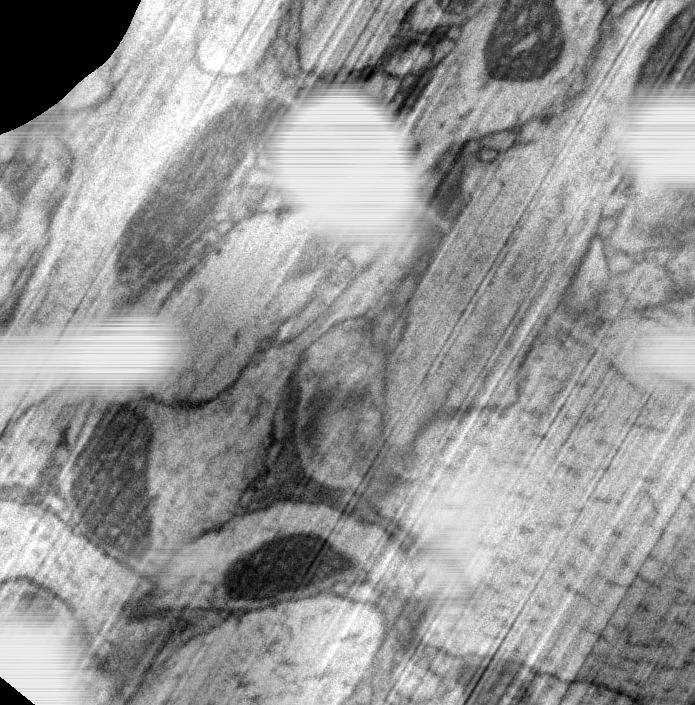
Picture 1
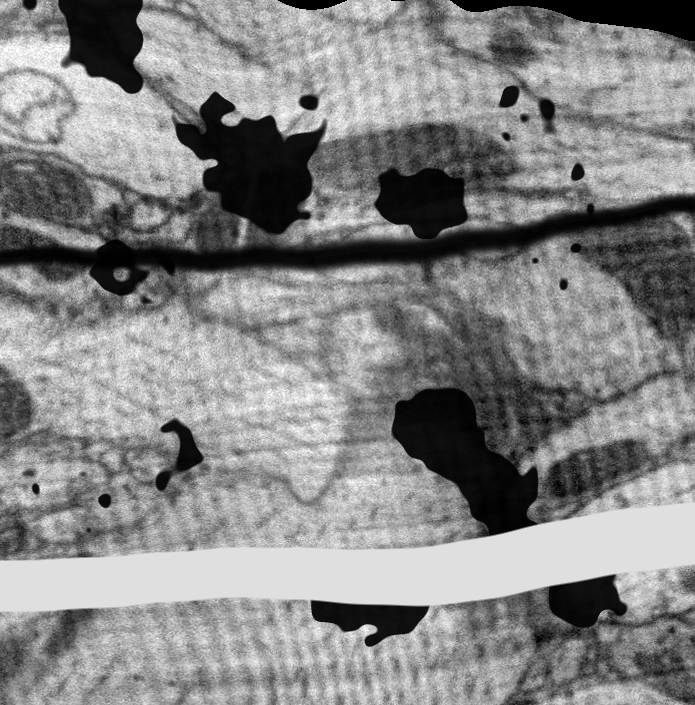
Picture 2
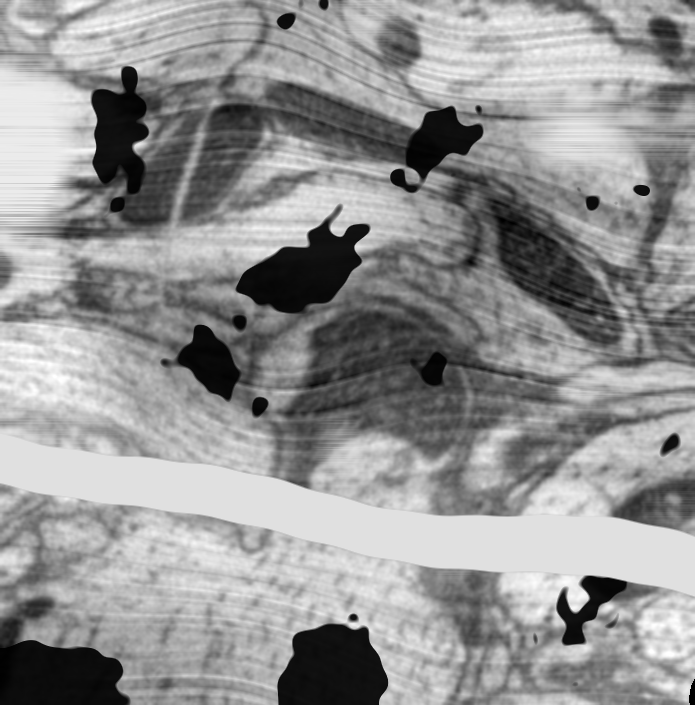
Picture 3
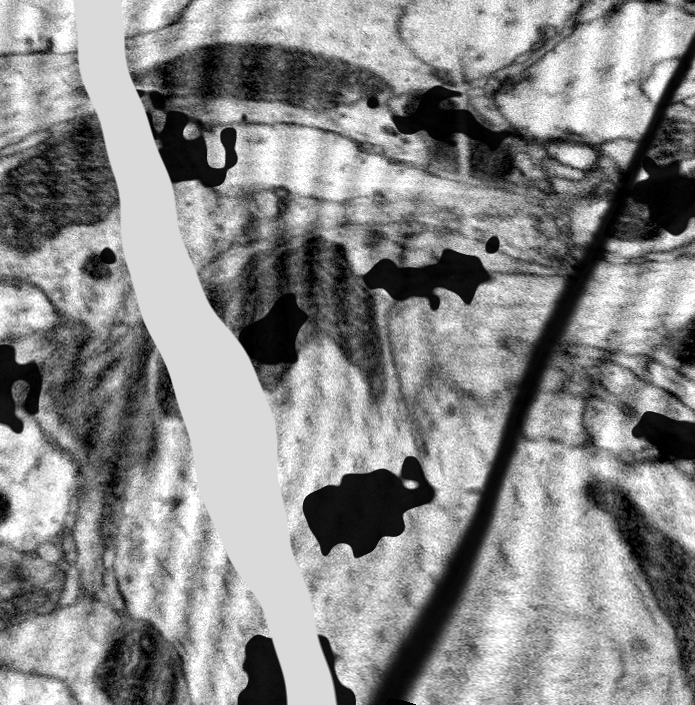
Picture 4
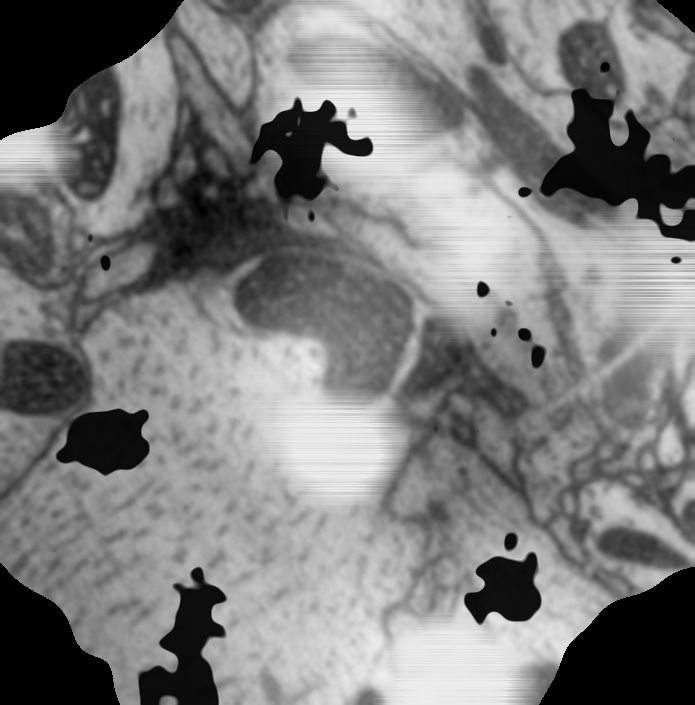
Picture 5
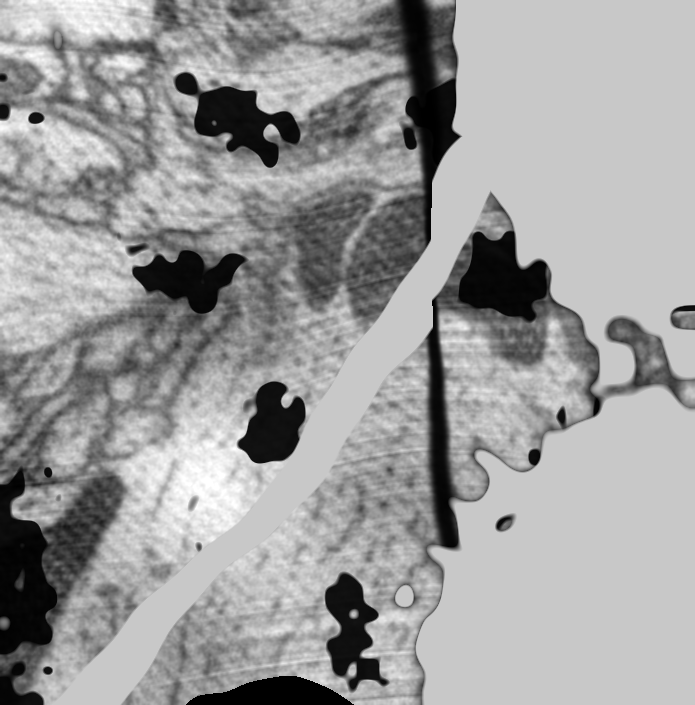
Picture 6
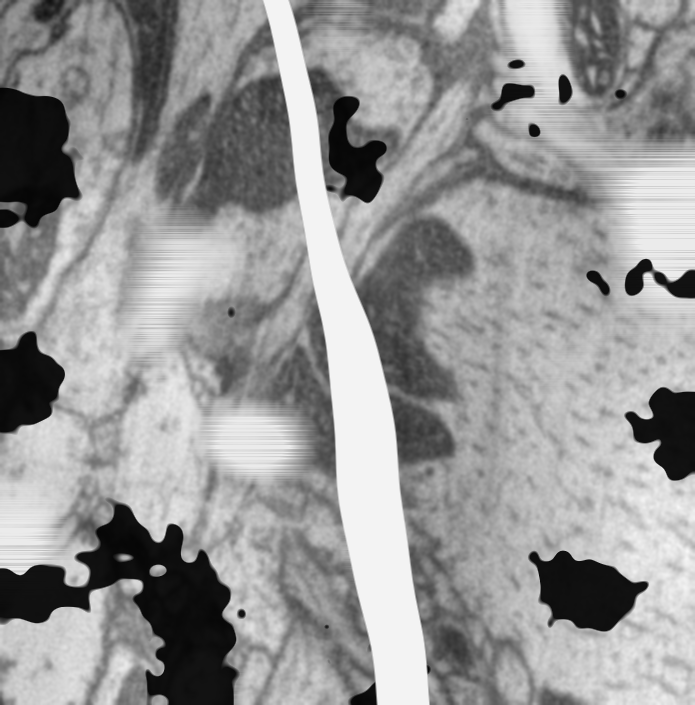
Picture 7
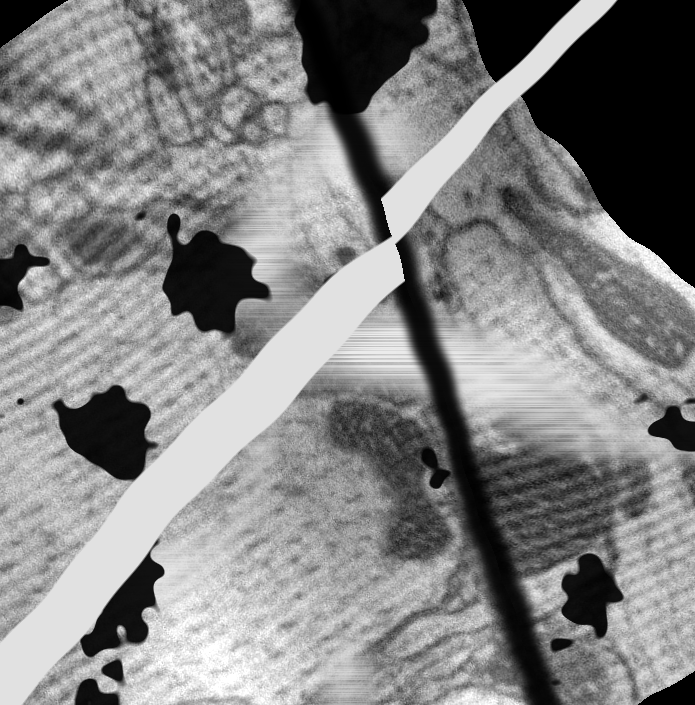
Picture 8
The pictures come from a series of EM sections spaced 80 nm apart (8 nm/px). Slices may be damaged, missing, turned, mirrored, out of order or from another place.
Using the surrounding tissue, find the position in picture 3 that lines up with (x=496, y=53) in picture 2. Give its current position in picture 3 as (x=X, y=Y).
(x=389, y=50)

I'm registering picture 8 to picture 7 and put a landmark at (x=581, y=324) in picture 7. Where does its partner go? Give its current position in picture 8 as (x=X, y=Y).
(x=266, y=591)

